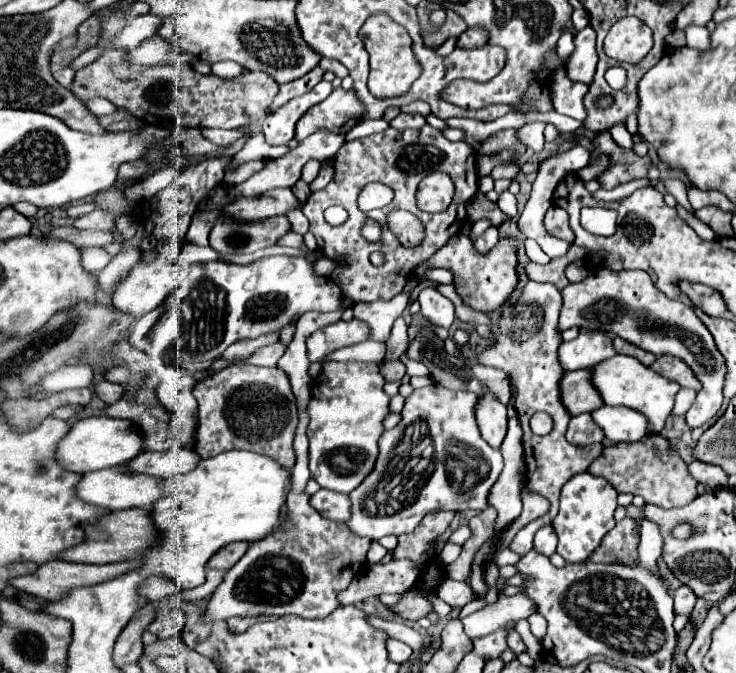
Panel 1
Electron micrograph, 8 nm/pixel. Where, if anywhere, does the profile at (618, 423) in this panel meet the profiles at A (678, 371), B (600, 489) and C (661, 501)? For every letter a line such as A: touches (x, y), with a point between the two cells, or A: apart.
A: apart
B: apart
C: touches (630, 441)

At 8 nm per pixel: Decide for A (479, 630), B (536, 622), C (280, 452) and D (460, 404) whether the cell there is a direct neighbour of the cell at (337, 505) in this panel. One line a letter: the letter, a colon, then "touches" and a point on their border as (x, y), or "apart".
A: apart
B: apart
C: apart
D: touches (350, 507)

